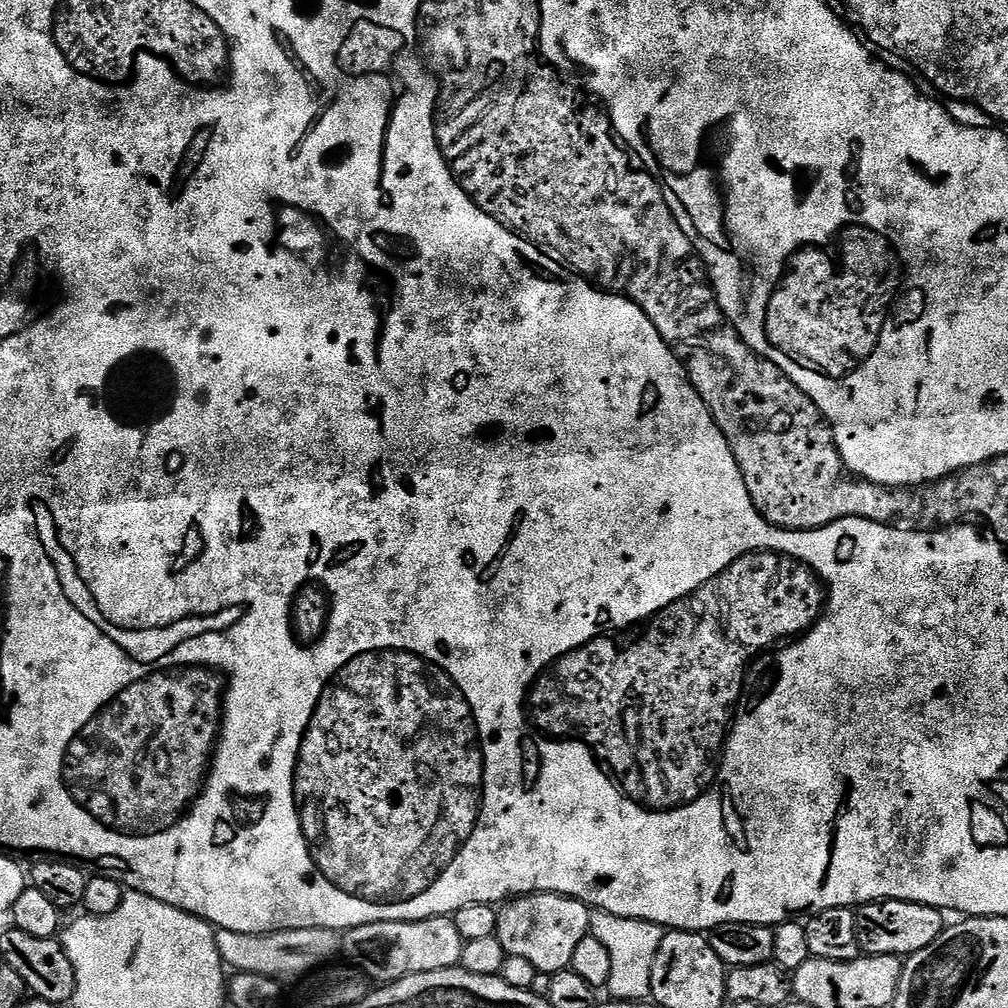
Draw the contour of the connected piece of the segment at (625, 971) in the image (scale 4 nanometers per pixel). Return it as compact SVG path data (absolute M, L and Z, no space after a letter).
M596 910L590 918L590 934L598 938L598 942L602 942L610 954L610 982L607 991L612 992L613 1001L647 1001L652 994L654 958L658 954L658 946L662 946L665 929L645 920L631 920Z

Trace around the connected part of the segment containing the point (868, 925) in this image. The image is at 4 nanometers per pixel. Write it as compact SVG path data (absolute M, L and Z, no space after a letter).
M881 900L862 904L855 909L858 922L858 942L861 953L869 956L899 956L907 958L918 950L926 950L943 934L945 913L925 904L911 904L905 900Z

